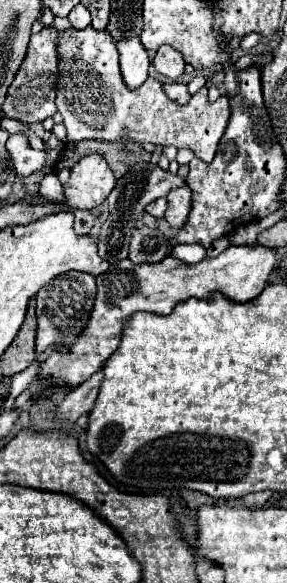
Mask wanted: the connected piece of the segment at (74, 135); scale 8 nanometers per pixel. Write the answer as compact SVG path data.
M86 27L82 31L68 29L60 35L58 53L60 77L56 105L60 115L64 117L64 125L68 131L66 141L130 141L140 147L142 143L170 143L178 149L192 149L202 161L206 161L206 157L214 157L206 155L206 141L220 141L226 129L230 117L226 95L222 95L216 103L208 103L208 89L202 87L186 105L178 105L166 97L162 83L152 77L148 77L138 89L126 87L118 69L118 51L108 31L96 31L92 27Z

